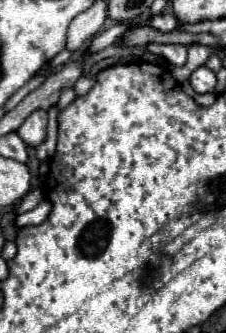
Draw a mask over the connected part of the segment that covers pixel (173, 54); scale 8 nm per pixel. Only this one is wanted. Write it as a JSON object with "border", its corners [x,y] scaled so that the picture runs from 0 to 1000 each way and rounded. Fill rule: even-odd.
{"border":[[[650,135],[642,159],[686,159],[721,165],[748,195],[819,195],[827,183],[827,141],[819,135]]]}

